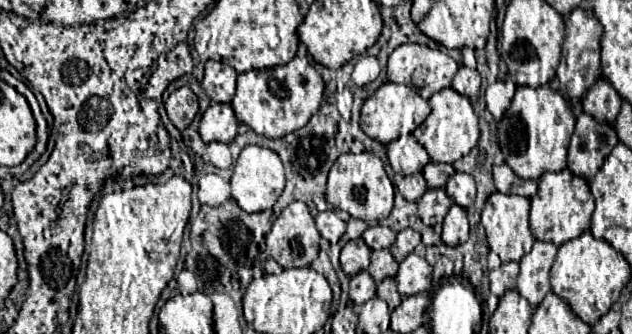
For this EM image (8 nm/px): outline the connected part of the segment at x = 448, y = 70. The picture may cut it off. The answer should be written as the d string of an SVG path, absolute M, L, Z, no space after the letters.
M404 43L404 45L396 47L392 51L392 55L388 57L388 81L414 87L424 99L430 99L436 91L450 87L456 71L458 71L458 63L450 55L442 53L440 49L430 49L426 45Z

